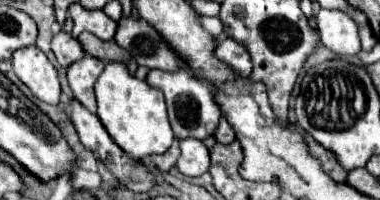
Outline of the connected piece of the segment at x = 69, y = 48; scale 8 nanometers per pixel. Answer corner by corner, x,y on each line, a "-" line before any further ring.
67,19
63,29
51,41
51,49
53,49
53,53
55,53
61,67
69,67
71,63
85,57
79,41
71,35
71,27
73,27
73,23
71,23
71,19

